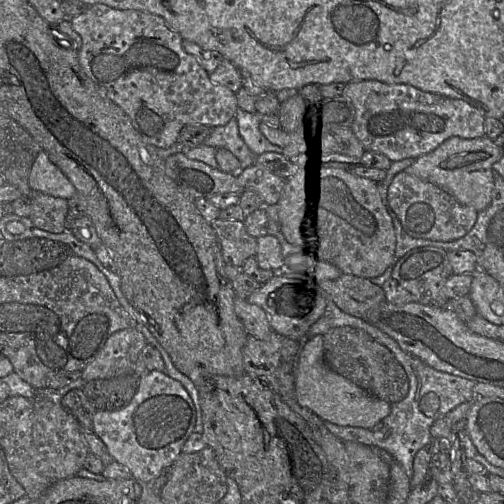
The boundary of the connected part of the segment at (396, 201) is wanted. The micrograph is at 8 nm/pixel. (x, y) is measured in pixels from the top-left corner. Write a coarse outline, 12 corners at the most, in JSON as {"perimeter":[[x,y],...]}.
{"perimeter":[[406,171],[388,203],[416,239],[465,236],[478,212]]}

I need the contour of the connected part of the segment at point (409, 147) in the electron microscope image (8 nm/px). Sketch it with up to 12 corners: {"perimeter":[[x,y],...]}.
{"perimeter":[[346,84],[365,151],[416,159],[483,112],[409,84]]}

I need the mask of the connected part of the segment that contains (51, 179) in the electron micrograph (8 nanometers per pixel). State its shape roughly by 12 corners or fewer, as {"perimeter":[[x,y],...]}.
{"perimeter":[[41,150],[29,186],[68,200],[76,189]]}

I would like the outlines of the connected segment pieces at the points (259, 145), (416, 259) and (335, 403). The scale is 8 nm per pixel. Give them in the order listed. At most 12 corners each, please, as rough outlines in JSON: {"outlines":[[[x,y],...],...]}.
{"outlines":[[[238,107],[235,118],[241,138],[255,156],[282,154],[259,129],[259,115]],[[410,250],[391,277],[415,302],[447,307],[447,251]],[[323,335],[294,371],[299,405],[323,421],[371,429],[391,404],[332,371]]]}

